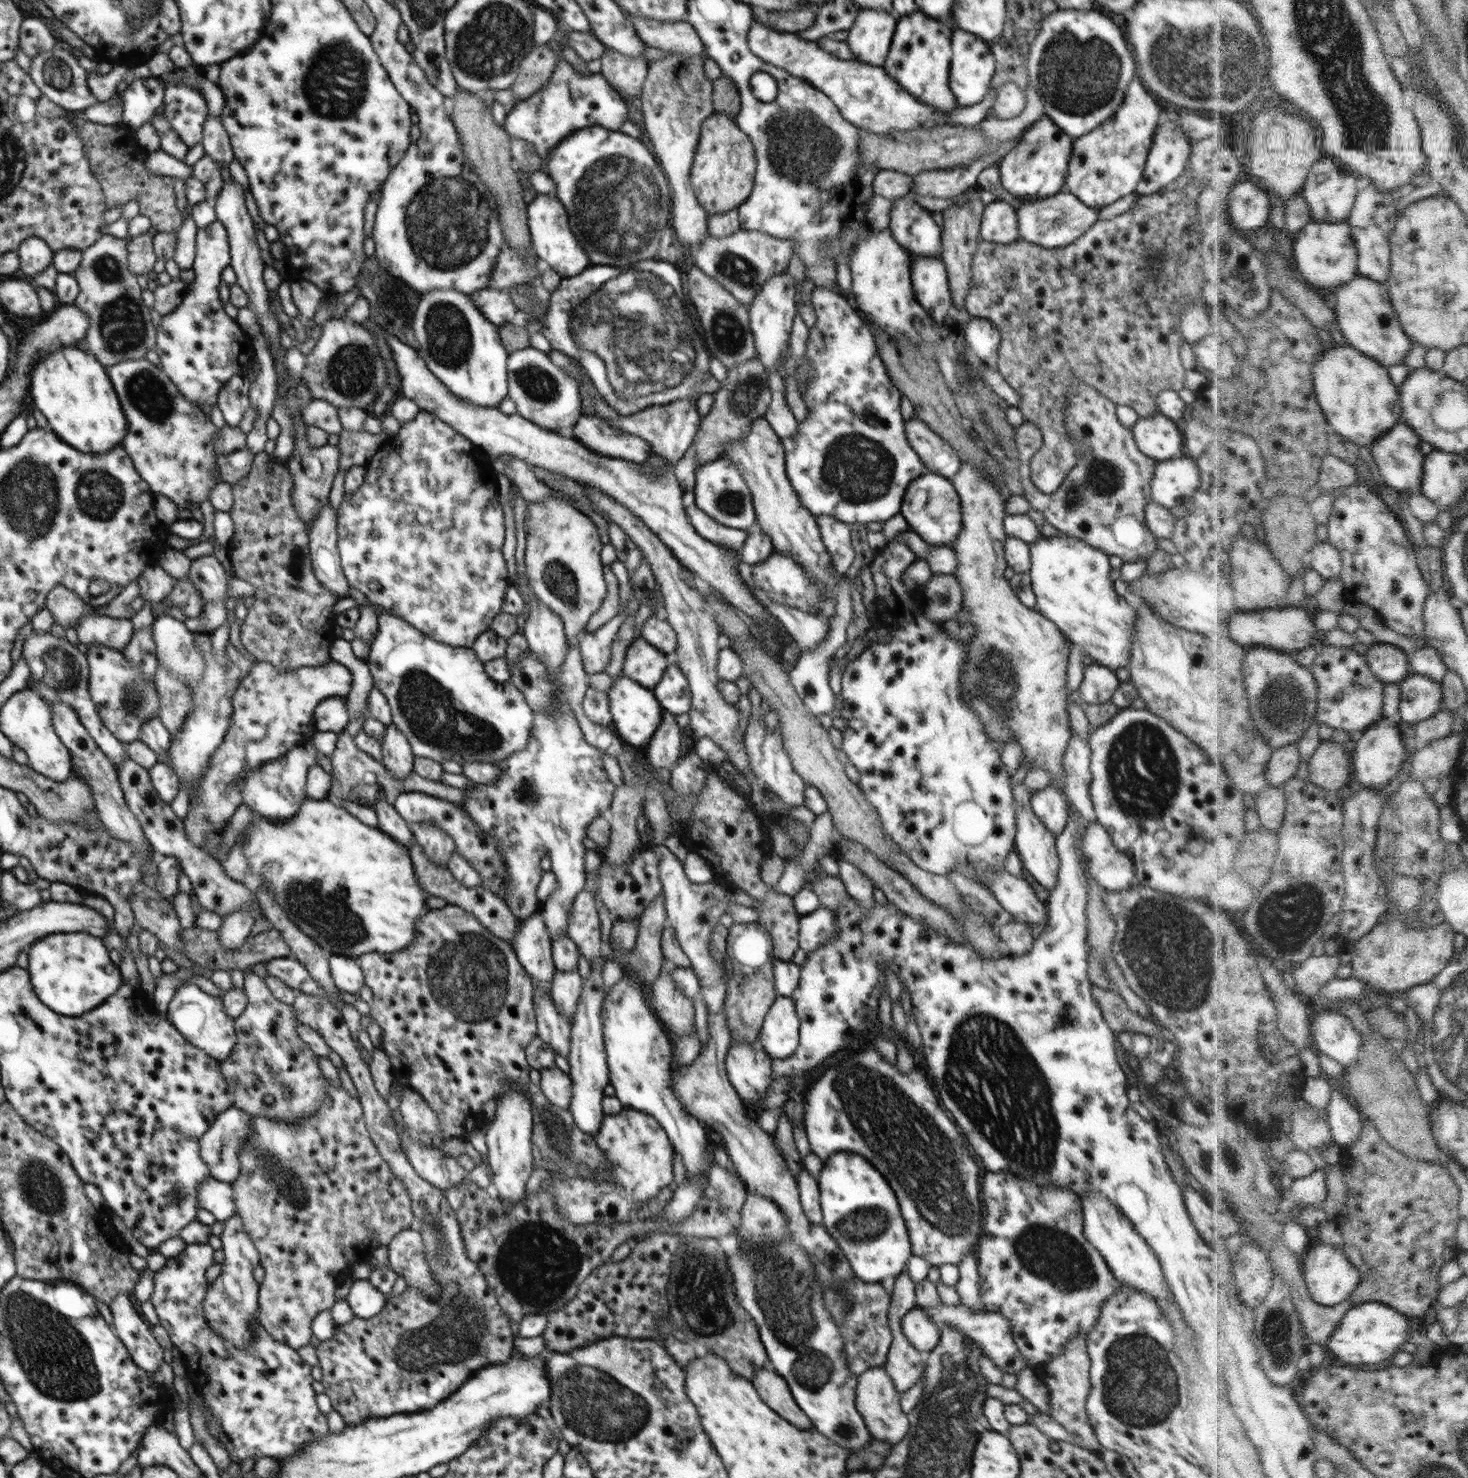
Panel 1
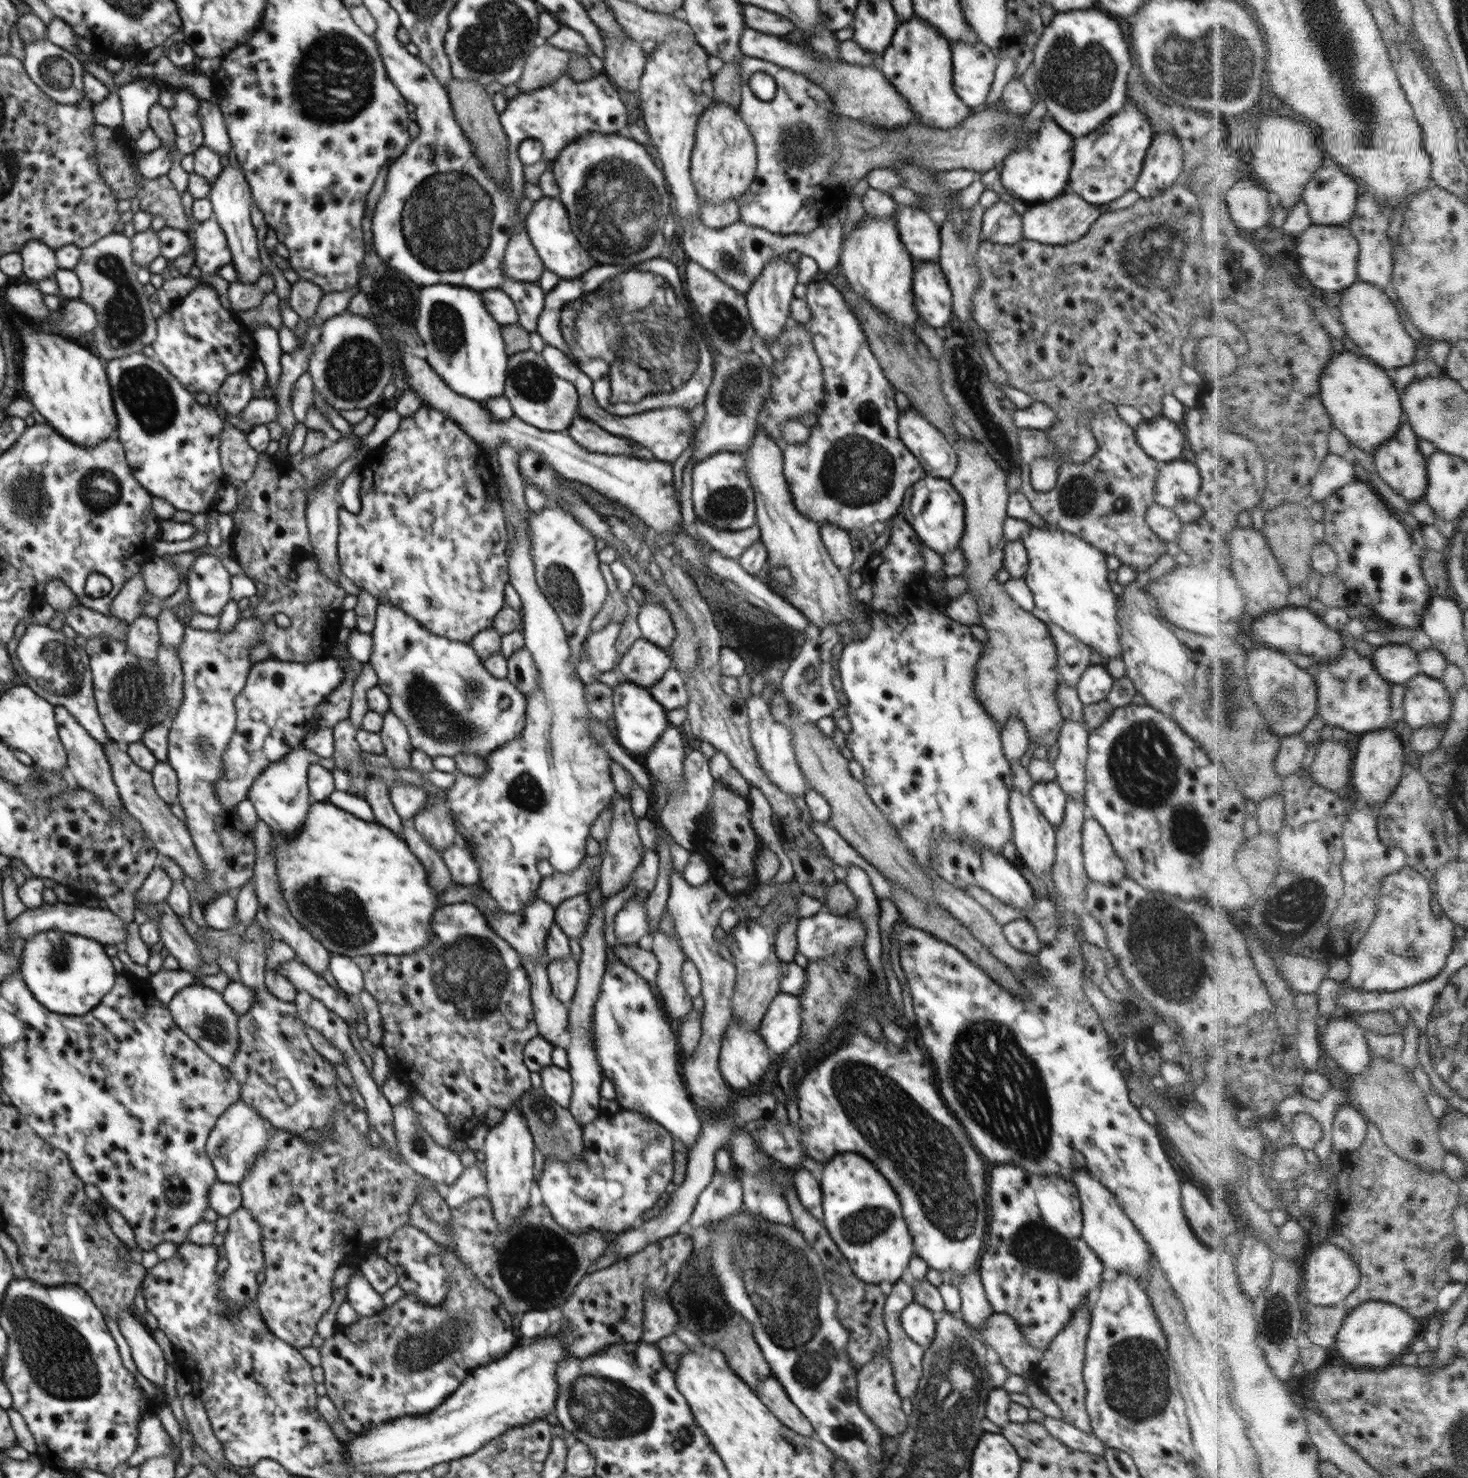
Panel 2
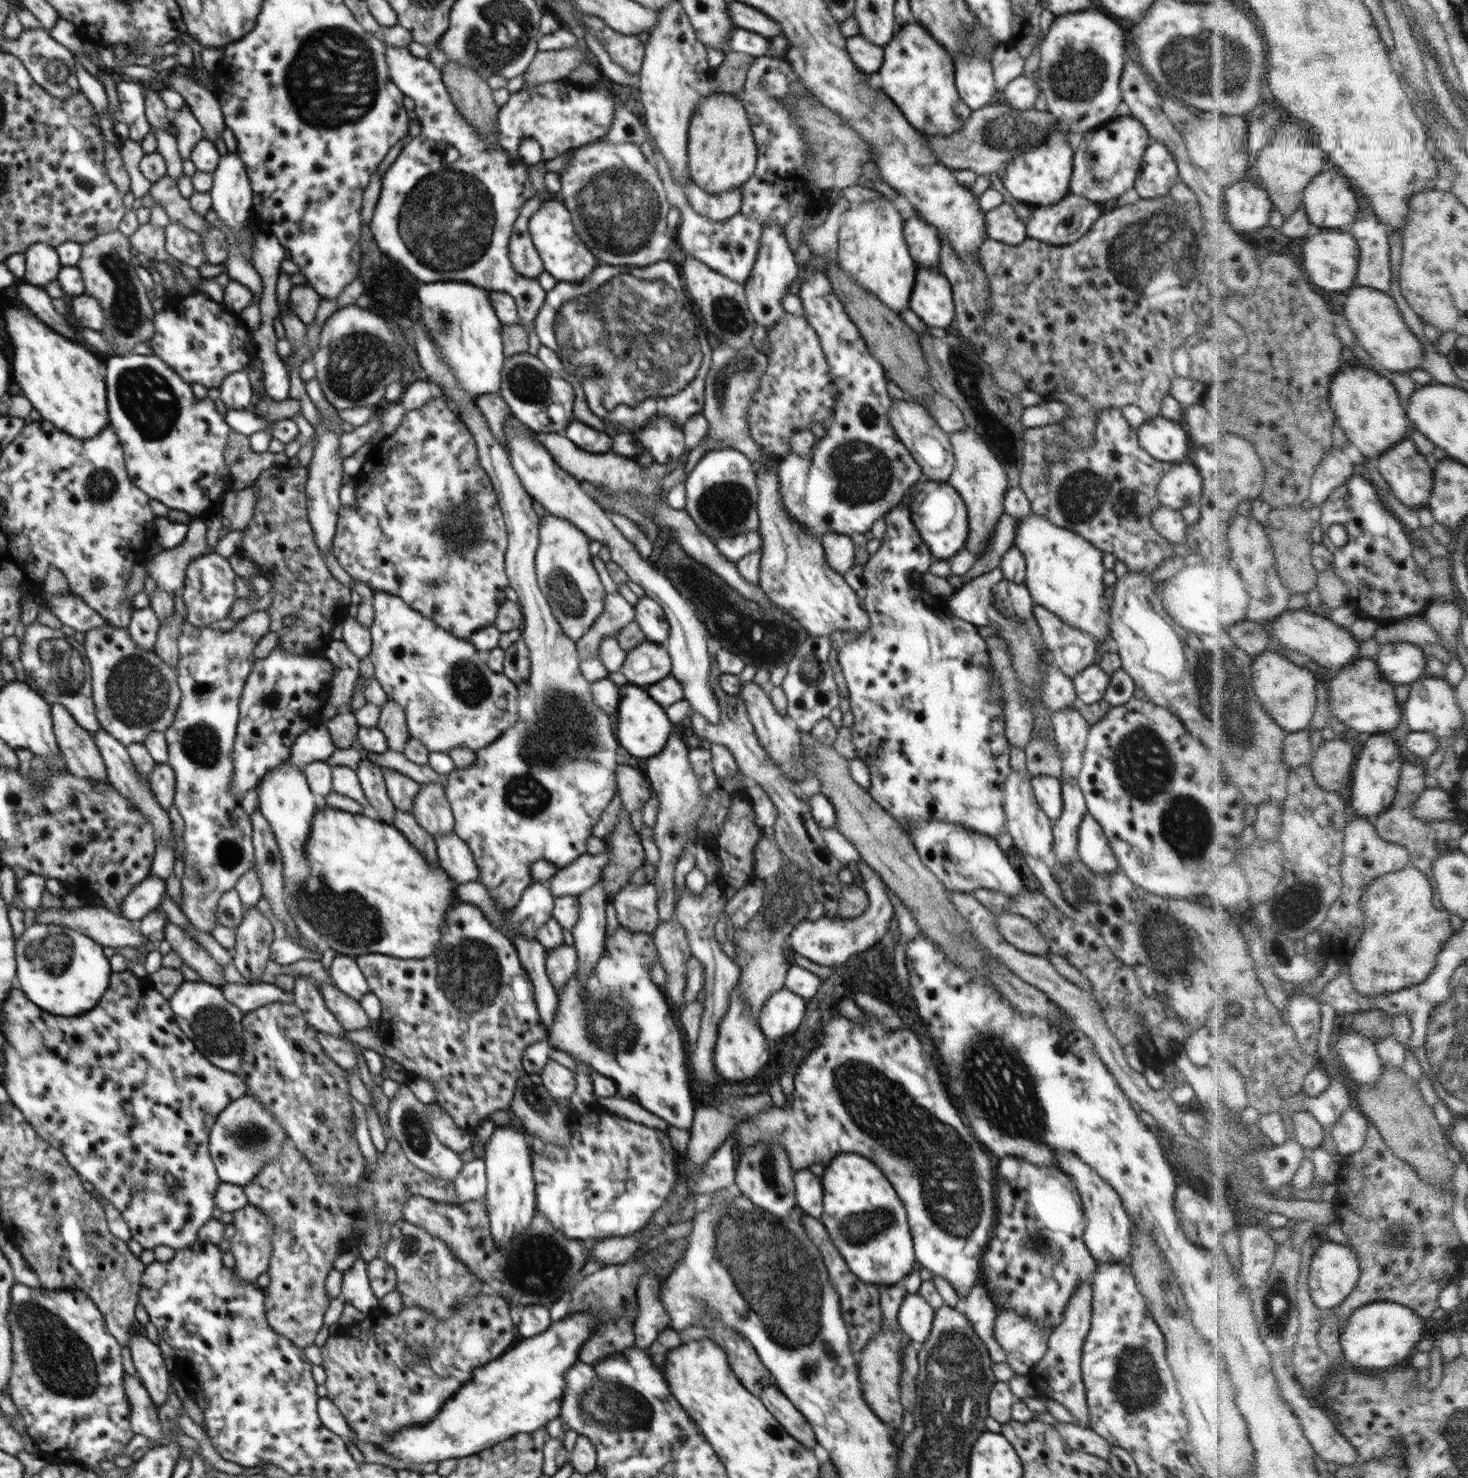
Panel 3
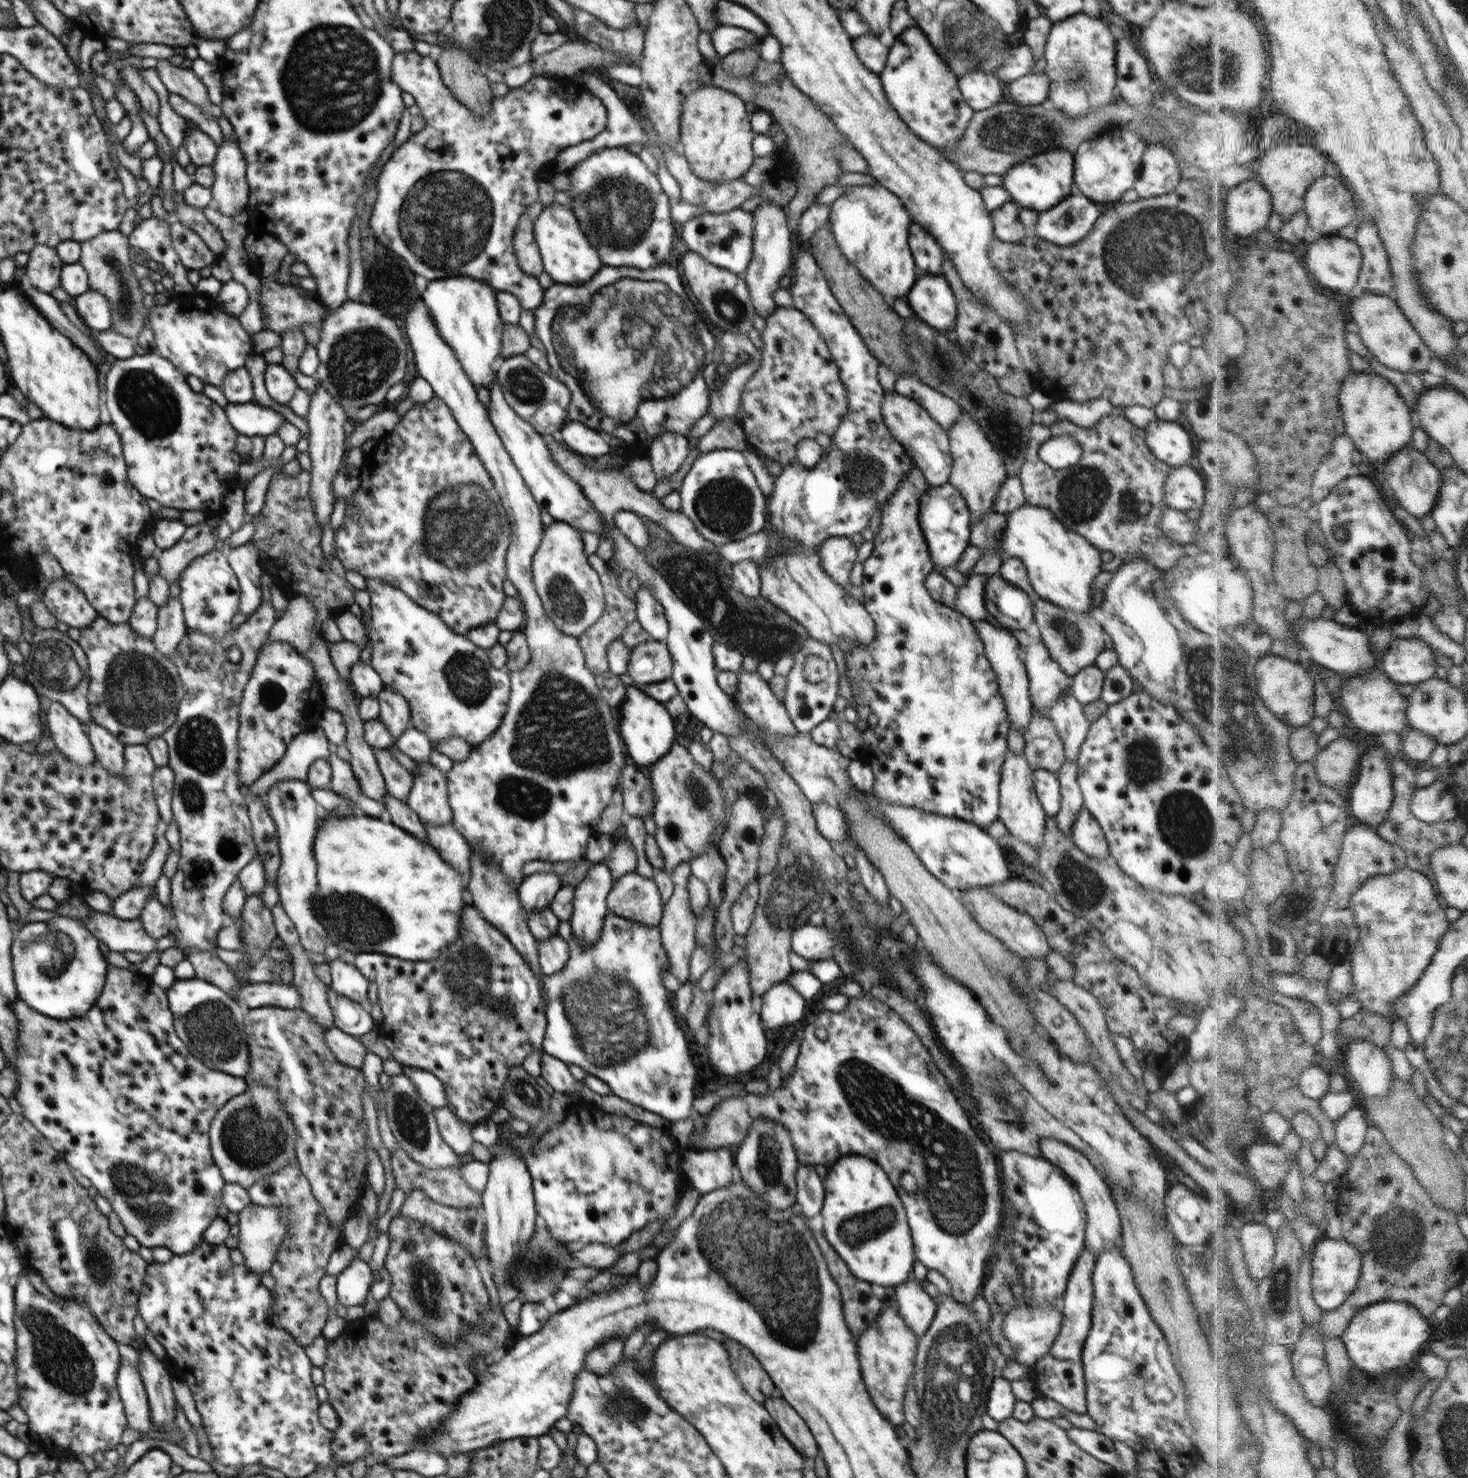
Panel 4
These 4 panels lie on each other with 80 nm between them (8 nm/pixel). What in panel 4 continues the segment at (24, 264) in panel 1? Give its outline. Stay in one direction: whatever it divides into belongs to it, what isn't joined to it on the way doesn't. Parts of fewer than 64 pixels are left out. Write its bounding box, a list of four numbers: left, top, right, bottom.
[23,245,63,294]

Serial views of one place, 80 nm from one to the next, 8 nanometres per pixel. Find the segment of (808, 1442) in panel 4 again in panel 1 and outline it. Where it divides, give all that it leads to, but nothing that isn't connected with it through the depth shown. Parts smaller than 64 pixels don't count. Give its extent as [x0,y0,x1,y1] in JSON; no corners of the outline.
[750,1366,812,1430]

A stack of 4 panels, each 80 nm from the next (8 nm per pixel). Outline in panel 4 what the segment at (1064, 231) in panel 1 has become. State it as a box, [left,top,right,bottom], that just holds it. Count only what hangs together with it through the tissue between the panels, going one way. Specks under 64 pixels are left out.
[1035,193,1100,246]

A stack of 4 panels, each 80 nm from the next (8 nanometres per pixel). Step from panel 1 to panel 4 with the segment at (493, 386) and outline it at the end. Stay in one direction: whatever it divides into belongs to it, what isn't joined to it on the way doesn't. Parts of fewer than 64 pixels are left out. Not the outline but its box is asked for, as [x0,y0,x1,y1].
[422,276,504,388]

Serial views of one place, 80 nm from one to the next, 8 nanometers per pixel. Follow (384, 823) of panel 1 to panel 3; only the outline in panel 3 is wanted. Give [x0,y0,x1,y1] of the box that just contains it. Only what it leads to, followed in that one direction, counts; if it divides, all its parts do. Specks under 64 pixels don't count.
[356,758,394,825]

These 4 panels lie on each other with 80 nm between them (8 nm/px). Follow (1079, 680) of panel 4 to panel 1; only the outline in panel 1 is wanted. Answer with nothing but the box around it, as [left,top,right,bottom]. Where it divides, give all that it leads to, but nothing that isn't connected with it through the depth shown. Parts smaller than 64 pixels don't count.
[1080,665,1119,704]

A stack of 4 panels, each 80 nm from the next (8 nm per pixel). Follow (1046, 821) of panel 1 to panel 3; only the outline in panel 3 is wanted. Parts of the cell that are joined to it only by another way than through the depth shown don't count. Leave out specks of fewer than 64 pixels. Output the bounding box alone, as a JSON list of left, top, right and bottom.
[1032,775,1062,822]

